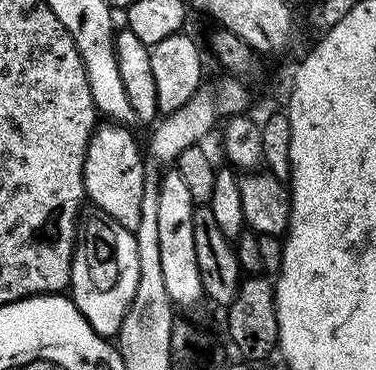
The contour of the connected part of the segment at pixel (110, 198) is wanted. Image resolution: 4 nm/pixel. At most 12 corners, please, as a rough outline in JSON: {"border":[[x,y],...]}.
{"border":[[119,122],[91,134],[86,199],[134,230],[141,222],[141,144]]}

